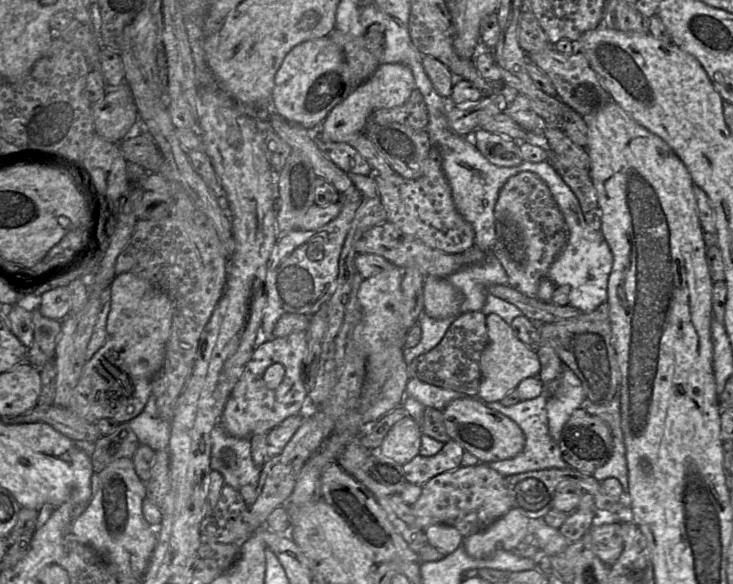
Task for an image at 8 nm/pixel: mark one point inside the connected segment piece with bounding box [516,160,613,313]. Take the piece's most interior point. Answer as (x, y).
(584, 264)

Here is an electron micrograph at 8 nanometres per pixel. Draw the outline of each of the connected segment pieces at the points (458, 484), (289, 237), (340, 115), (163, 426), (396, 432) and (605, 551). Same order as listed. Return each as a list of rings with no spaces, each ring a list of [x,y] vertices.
[[[483,462],[472,466],[460,466],[431,478],[422,486],[419,498],[411,506],[420,529],[434,524],[447,524],[456,528],[463,537],[483,531],[511,508],[514,507],[506,476]]]
[[[355,187],[341,194],[342,208],[335,219],[316,230],[295,229],[283,233],[276,242],[269,260],[267,302],[260,326],[266,339],[272,337],[274,326],[283,314],[312,316],[334,294],[341,251],[362,195]]]
[[[400,63],[380,64],[364,82],[331,109],[314,134],[319,134],[325,141],[349,143],[353,136],[362,132],[373,113],[401,106],[414,90],[414,77],[408,66]]]
[[[153,394],[150,395],[143,411],[128,424],[140,444],[148,445],[155,451],[167,449],[171,436],[171,423],[160,417]]]
[[[405,416],[388,431],[379,446],[381,453],[404,465],[419,455],[422,434],[420,423],[410,416]]]
[[[596,523],[583,536],[586,544],[590,543],[592,552],[606,564],[615,562],[623,551],[623,538],[619,523]]]

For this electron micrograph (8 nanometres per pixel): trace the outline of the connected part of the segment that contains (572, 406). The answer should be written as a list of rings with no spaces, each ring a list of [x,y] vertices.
[[[564,364],[560,385],[547,402],[549,433],[554,441],[559,442],[564,425],[574,410],[582,407],[585,401],[580,379]]]

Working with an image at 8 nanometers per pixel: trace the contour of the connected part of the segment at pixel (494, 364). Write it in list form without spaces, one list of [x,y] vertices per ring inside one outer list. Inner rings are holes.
[[[489,313],[486,315],[486,324],[489,342],[481,355],[482,378],[477,396],[487,402],[493,402],[500,401],[507,393],[516,389],[522,380],[537,377],[541,364],[536,350],[522,342],[503,318]]]

